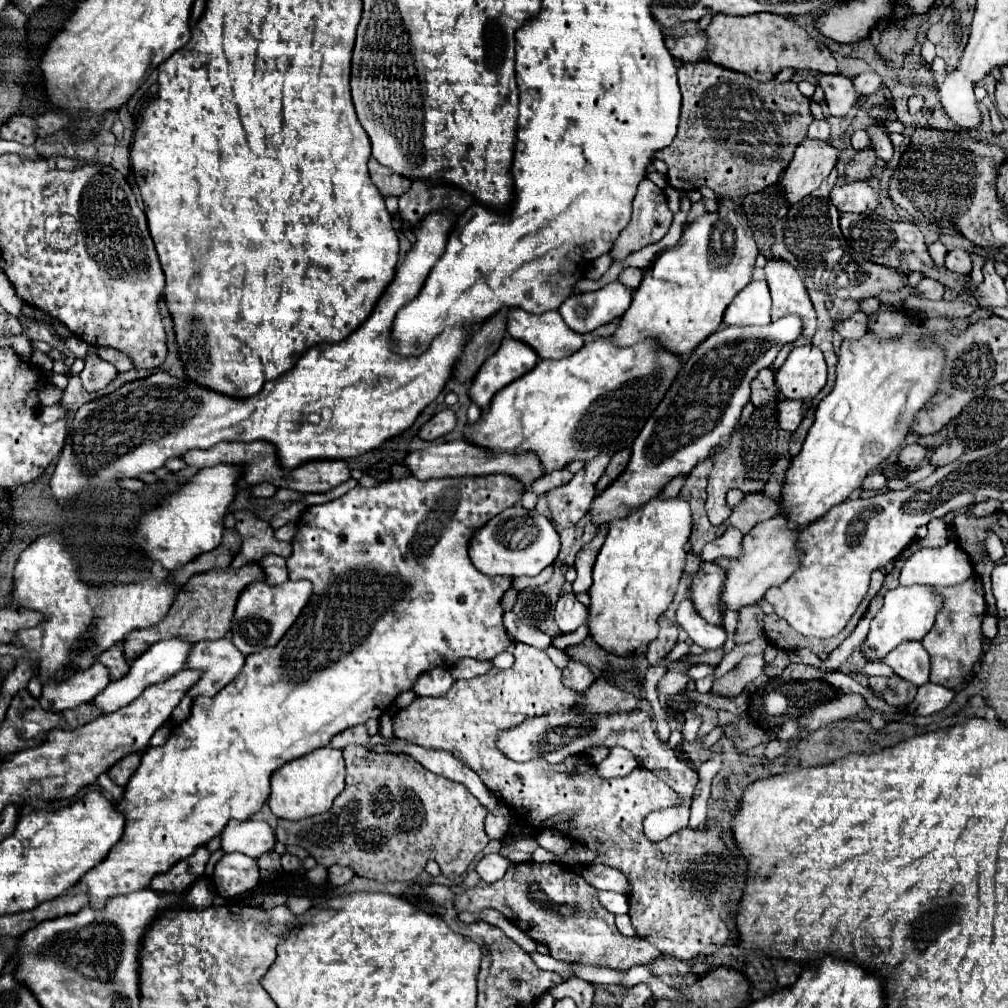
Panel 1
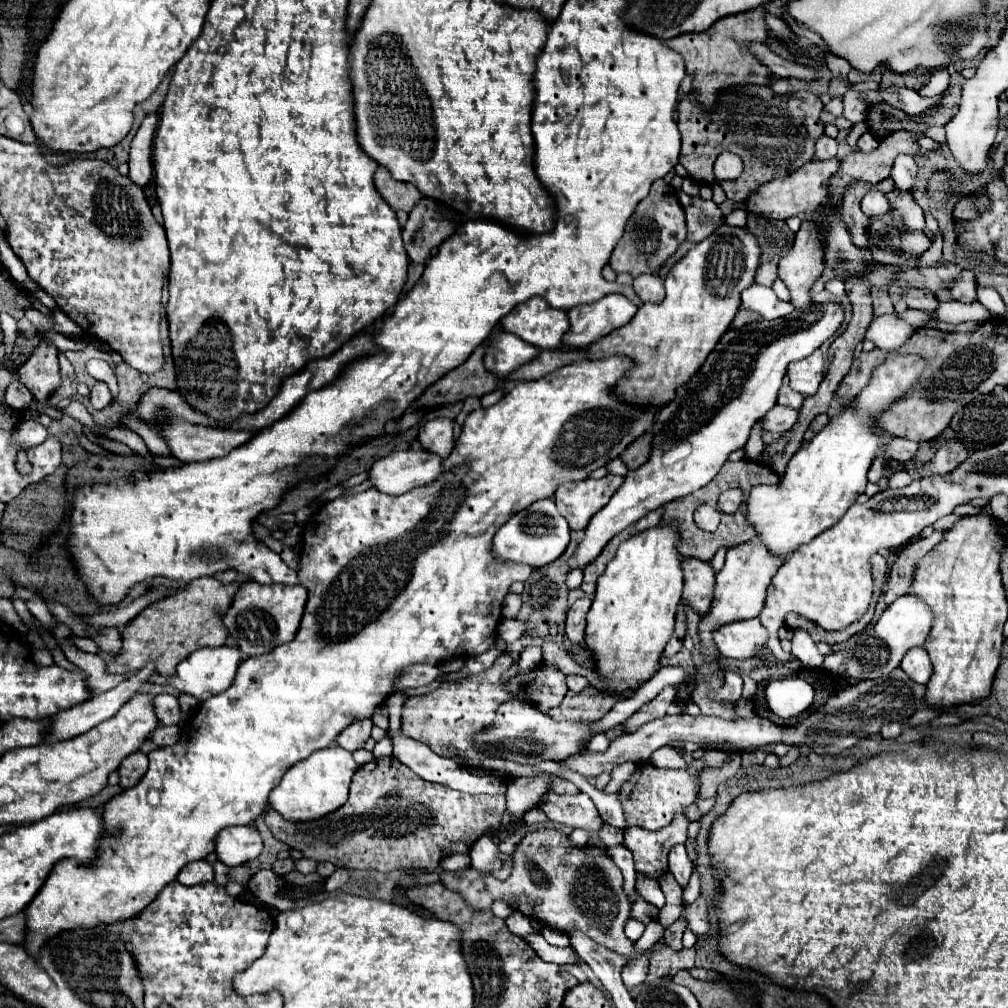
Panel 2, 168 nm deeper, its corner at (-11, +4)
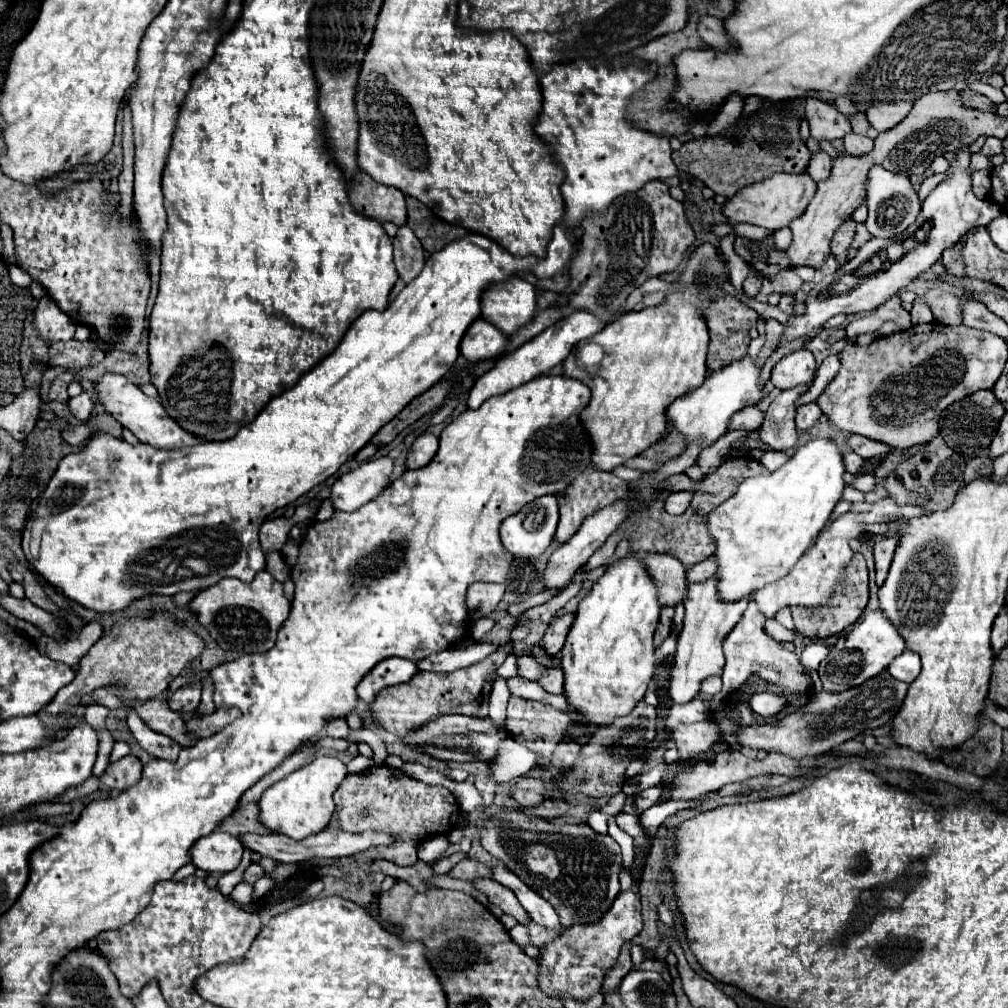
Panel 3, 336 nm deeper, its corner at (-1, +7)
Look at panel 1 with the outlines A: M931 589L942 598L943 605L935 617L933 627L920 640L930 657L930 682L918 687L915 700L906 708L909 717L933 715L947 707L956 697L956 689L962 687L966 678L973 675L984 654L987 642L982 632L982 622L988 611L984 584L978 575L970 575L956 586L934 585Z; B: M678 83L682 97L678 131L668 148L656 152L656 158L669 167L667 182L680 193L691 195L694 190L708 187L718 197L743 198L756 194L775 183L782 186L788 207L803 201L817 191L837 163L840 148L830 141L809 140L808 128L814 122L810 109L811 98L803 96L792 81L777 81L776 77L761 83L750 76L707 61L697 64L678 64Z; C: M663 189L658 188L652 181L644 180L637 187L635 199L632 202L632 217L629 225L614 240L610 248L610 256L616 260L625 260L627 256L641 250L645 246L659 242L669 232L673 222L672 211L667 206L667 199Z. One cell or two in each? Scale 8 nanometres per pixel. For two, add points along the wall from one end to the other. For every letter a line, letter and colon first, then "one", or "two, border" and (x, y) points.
A: two, border (930, 680), (932, 683), (939, 683), (955, 691)
B: two, border (807, 138), (803, 139), (796, 146), (788, 166), (781, 173), (778, 182)
C: one

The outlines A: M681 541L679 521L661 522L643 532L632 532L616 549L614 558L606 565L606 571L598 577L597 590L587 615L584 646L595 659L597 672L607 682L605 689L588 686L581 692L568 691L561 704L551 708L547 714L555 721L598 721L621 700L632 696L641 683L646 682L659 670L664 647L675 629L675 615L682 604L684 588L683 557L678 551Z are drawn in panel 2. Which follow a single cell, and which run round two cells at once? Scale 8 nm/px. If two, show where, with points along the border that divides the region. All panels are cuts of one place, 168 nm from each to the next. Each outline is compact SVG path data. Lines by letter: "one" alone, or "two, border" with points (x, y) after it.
A: two, border (604, 690), (616, 693), (623, 692), (626, 689), (635, 690)

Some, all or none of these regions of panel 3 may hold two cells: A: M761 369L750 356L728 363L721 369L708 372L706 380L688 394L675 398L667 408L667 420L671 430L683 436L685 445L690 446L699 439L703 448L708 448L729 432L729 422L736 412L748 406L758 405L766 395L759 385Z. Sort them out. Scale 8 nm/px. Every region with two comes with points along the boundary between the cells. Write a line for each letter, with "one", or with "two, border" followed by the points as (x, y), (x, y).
A: one

